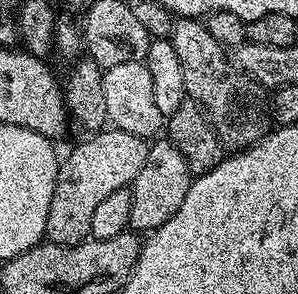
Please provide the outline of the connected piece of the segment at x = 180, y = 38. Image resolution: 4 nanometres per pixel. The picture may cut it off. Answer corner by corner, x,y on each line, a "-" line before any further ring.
178,17
172,23
169,39
181,59
188,97
206,113
224,149
243,151
258,144
269,130
269,110
264,89
235,68
228,57
225,58
227,54
223,46
196,17

